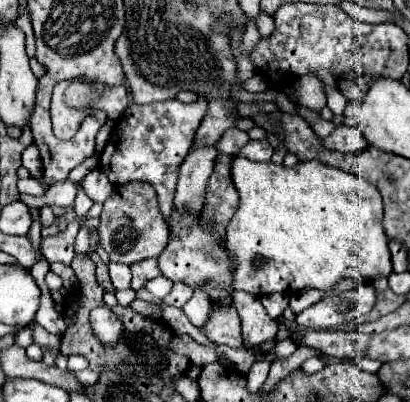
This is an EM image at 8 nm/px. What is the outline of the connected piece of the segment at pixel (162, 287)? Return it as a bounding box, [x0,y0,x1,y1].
[145,276,173,300]

